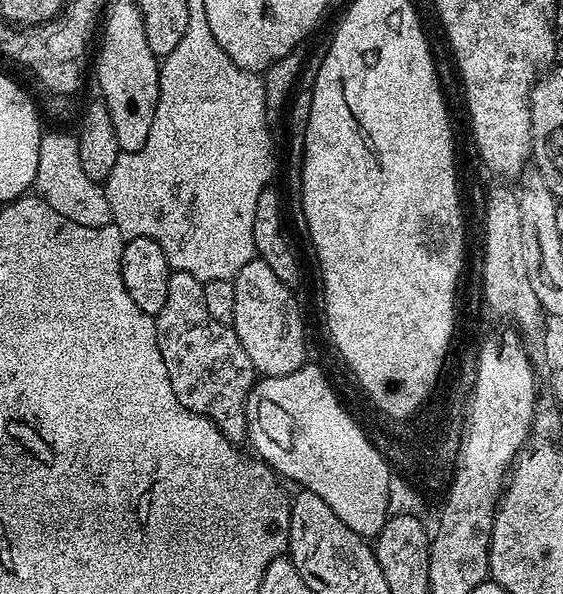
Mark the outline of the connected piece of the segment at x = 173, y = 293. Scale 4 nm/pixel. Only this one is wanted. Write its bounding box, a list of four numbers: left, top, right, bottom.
[154,271,258,445]

